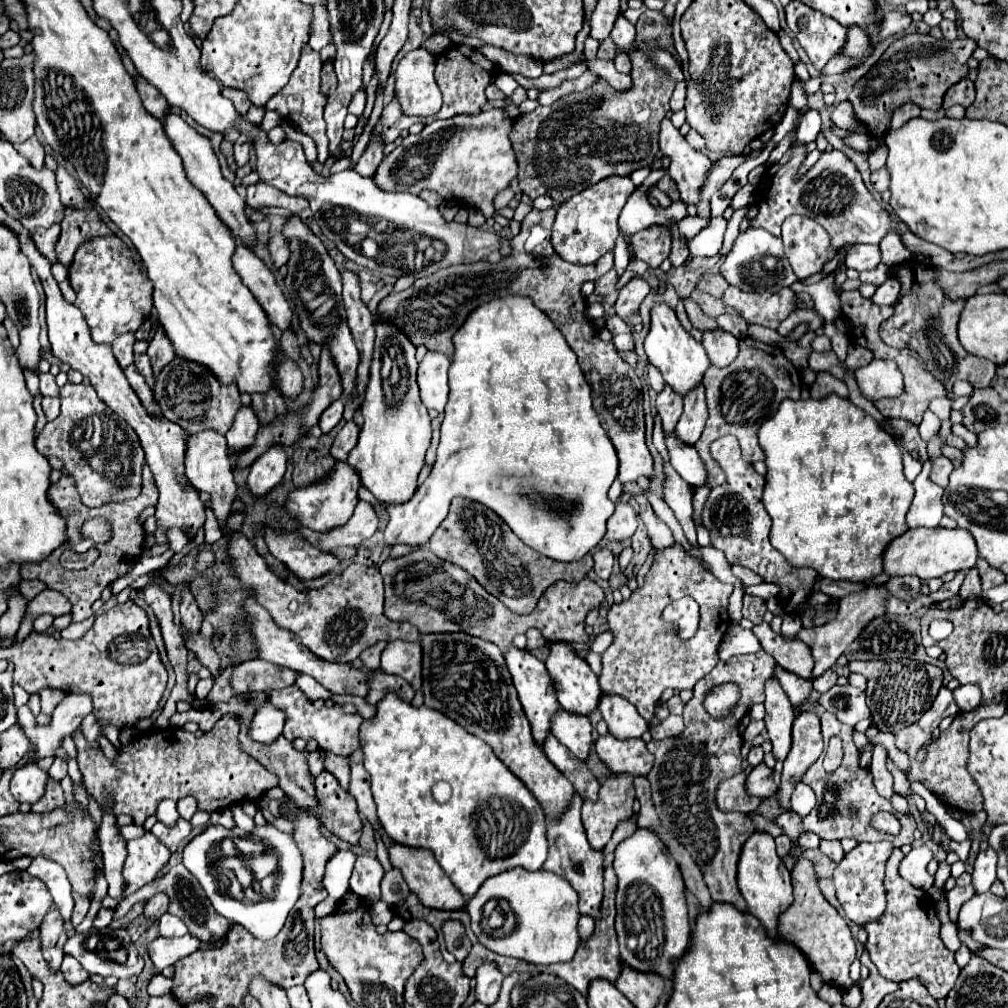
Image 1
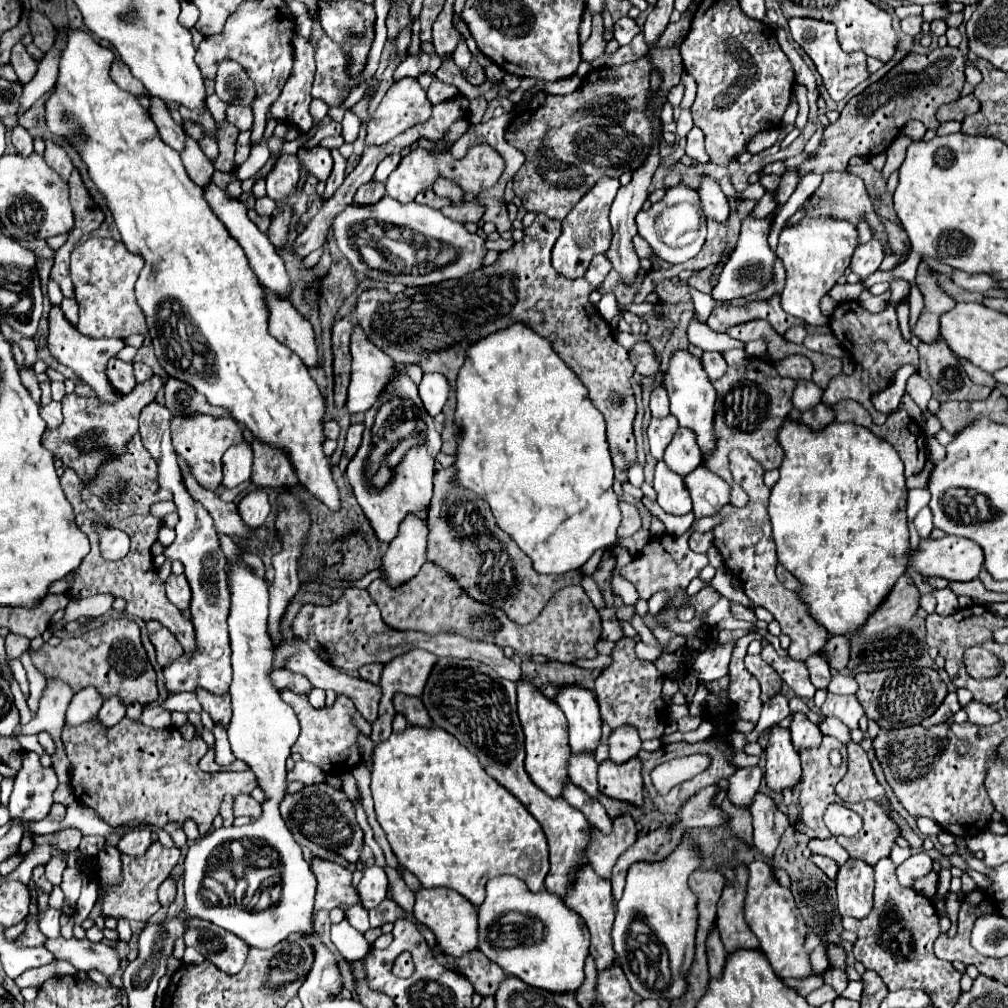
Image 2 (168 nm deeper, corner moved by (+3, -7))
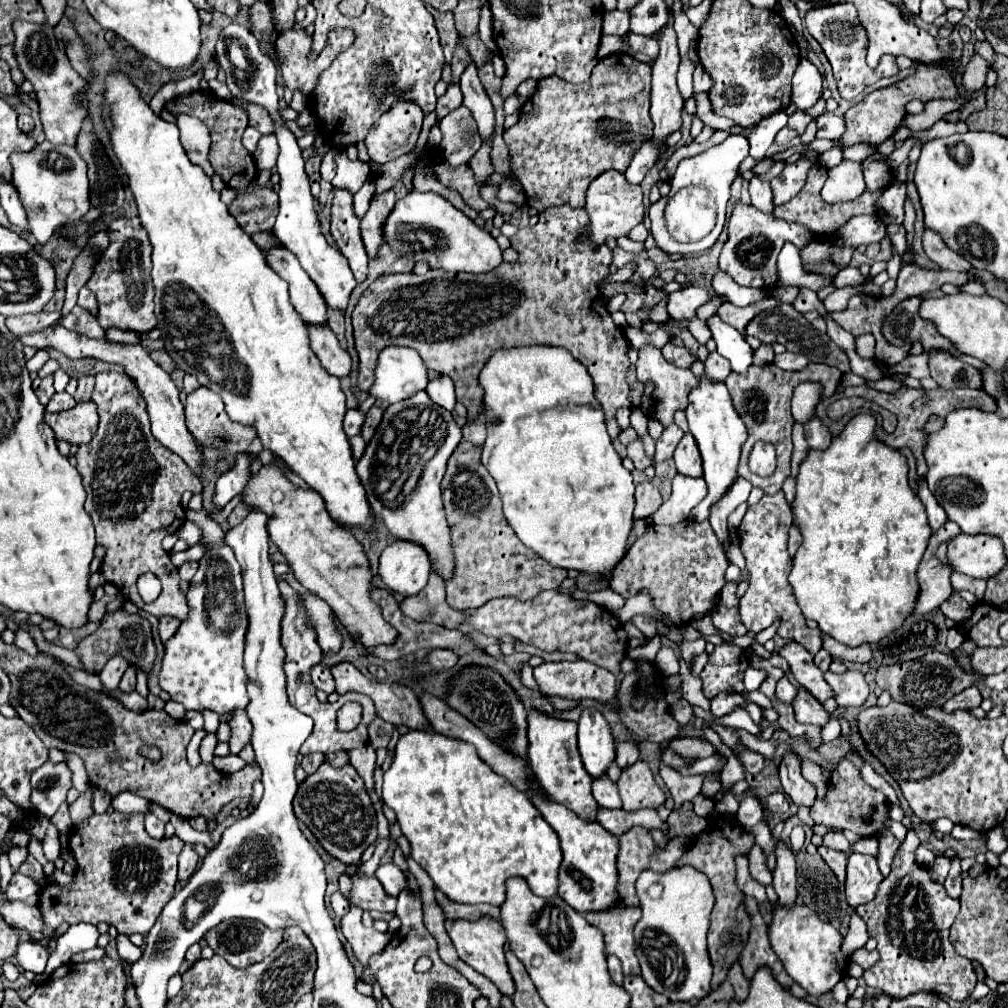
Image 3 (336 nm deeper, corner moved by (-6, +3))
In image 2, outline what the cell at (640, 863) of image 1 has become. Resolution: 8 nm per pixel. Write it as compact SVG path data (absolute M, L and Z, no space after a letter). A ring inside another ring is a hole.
M692 840L682 842L660 862L636 862L626 876L624 896L614 920L614 952L630 986L640 998L674 1000L686 994L686 974L694 962L694 934L698 910L688 876L702 866Z

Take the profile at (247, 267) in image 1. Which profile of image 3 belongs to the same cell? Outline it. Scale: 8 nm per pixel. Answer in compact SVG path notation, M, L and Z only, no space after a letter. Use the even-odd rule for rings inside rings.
M307 324L307 332L309 344L321 366L337 378L347 376L351 372L351 356L339 346L333 330L327 324Z

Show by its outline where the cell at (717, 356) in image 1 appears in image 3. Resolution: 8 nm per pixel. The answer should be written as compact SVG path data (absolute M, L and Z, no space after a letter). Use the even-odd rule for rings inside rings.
M711 352L709 358L705 360L705 372L709 372L709 376L711 376L713 380L723 382L723 380L729 376L729 372L731 372L729 360L723 358L719 352Z

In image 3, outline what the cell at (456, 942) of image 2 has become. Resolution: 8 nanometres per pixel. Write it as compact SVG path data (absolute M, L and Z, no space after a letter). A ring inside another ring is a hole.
M481 916L477 920L457 920L457 930L447 930L459 958L463 962L467 962L473 970L485 974L503 994L511 996L513 992L513 980L509 976L507 970L507 962L505 962L505 954L503 954L503 946L505 946L505 936L503 936L503 926L493 920L491 916Z

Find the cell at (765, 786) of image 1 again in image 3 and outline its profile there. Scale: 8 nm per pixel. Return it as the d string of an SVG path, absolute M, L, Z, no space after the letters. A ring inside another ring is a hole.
M783 840L777 842L775 858L777 858L777 866L773 870L773 888L781 904L793 904L797 898L797 890L795 890L797 868L795 868L795 856Z

